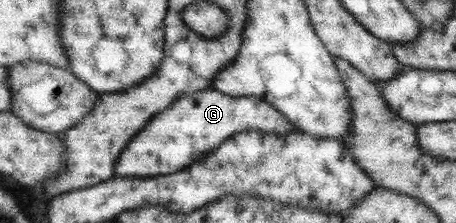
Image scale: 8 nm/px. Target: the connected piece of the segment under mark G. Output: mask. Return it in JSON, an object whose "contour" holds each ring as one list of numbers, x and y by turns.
{"contour":[[208,88,194,96,180,96,171,106,158,112,121,152,114,175,133,178,168,175,203,160,225,139,239,132,259,130,283,137,296,129,282,112,259,97,234,97]]}

